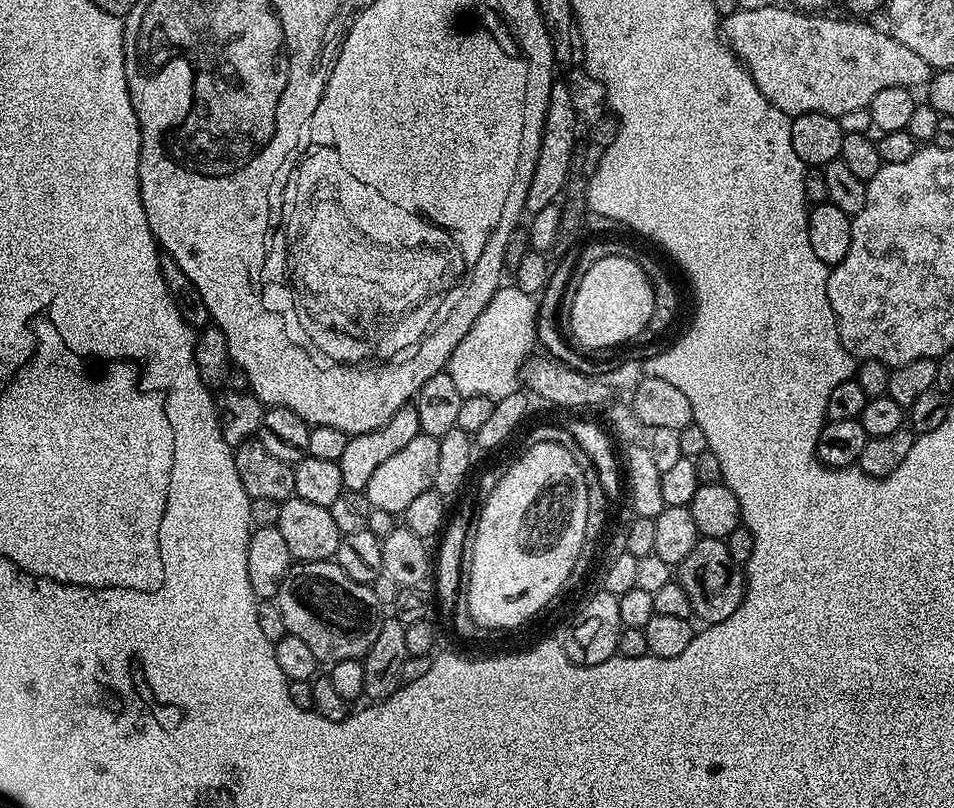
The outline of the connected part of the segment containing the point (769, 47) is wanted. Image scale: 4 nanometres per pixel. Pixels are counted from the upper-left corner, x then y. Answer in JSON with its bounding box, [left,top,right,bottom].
[722,3,930,118]

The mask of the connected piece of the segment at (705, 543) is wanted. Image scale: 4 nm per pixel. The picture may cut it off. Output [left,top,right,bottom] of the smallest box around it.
[678,536,746,625]

